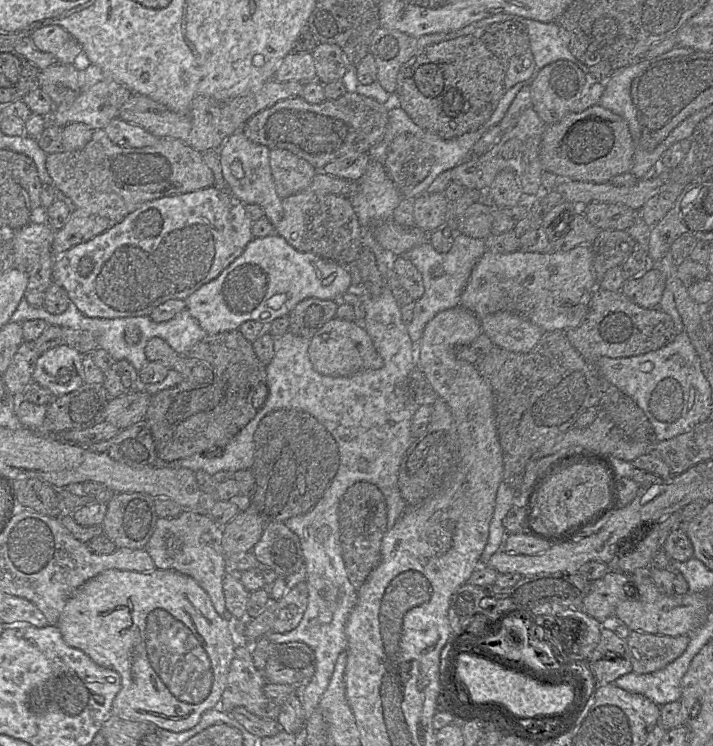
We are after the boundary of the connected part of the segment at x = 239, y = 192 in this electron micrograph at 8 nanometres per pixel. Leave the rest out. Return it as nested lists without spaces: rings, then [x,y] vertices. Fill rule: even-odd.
[[[237,131],[226,139],[218,150],[222,175],[227,189],[244,205],[257,204],[264,210],[264,214],[274,226],[283,218],[282,199],[278,196],[270,167],[270,149],[264,145],[251,142],[242,131]],[[239,162],[244,170],[242,179],[237,179],[232,174],[231,166]]]

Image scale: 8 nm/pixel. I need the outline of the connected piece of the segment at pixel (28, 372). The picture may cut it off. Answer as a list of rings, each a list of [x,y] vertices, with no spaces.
[[[34,341],[22,342],[9,367],[3,373],[7,393],[15,398],[22,398],[25,389],[33,380],[33,371],[40,354]]]

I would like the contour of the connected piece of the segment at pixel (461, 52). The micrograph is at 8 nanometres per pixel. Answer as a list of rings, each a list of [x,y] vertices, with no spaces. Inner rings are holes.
[[[469,34],[417,48],[401,67],[395,94],[410,119],[444,139],[473,132],[485,124],[506,92],[506,62],[489,51],[477,35]]]

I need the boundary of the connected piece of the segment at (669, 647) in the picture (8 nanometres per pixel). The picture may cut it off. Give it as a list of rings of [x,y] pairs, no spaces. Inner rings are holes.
[[[631,631],[626,643],[633,672],[649,674],[663,669],[684,653],[689,641],[686,635],[671,637]]]

